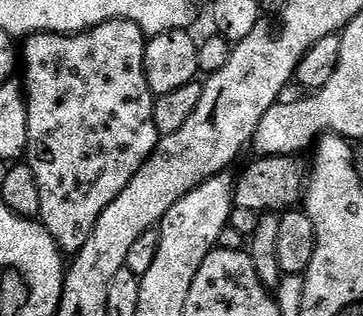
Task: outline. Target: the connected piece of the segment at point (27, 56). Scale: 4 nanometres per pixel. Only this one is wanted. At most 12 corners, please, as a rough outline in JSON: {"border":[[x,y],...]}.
{"border":[[129,21],[22,45],[26,163],[65,255],[161,135]]}

